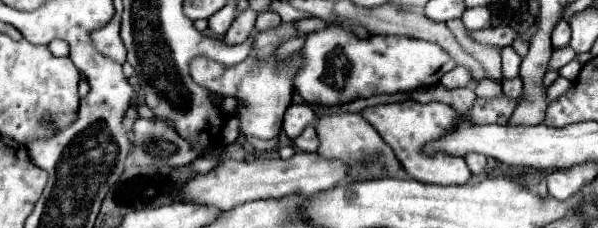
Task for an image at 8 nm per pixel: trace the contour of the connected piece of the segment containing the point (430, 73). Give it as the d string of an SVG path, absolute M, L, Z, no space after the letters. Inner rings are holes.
M328 25L324 29L306 33L300 57L302 67L292 79L294 89L306 103L326 107L344 105L362 97L404 93L418 87L436 85L442 73L448 73L456 67L456 61L450 59L442 47L430 41L386 35L358 39L352 31L340 25Z

